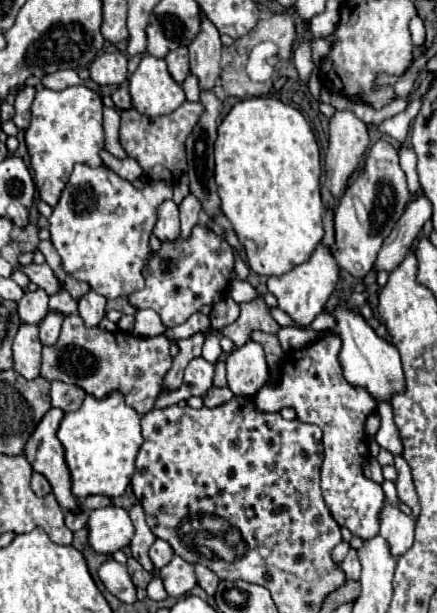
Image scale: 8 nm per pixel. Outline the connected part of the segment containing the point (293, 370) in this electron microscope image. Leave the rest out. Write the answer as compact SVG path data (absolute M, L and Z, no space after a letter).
M331 335L309 347L287 353L281 365L279 383L275 389L265 385L255 397L255 407L259 407L259 411L281 411L283 407L293 407L299 421L321 427L325 441L325 461L321 465L321 489L325 503L341 527L347 527L361 539L371 539L379 533L381 509L387 503L381 485L365 477L361 469L369 457L365 419L375 411L377 403L363 387L347 383L339 363L339 351L341 339Z

